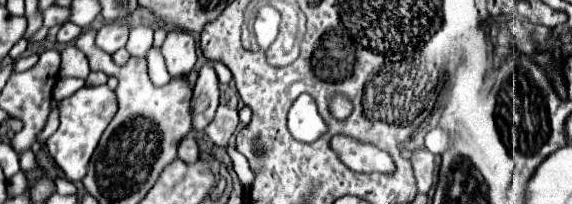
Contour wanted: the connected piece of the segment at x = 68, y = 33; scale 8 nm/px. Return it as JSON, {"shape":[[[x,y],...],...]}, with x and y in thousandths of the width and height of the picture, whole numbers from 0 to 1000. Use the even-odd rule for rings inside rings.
{"shape":[[[117,108],[117,118],[110,118],[107,147],[100,157],[100,206],[103,206],[103,216],[121,216],[121,206],[135,196],[142,157],[145,157],[145,147],[142,147],[135,118]]]}

